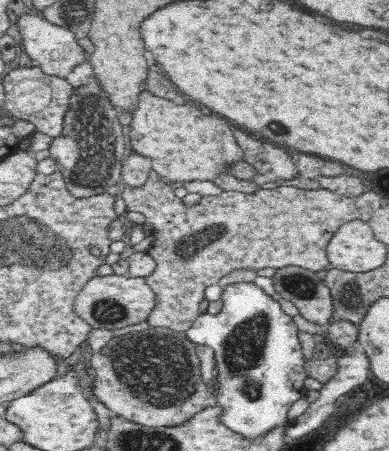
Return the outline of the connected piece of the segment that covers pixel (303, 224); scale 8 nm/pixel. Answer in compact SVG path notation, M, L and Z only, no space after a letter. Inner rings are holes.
M151 170L143 187L126 186L121 195L127 211L143 214L145 227L154 235L154 240L146 251L157 262L157 267L146 277L146 282L157 296L157 305L148 317L148 325L178 332L189 329L197 319L207 285L218 283L223 276L234 270L258 270L263 267L278 270L287 266L299 266L313 272L325 269L330 264L326 249L337 229L344 223L360 218L354 198L348 195L323 188L309 190L294 186L261 188L252 194L223 191L216 196L203 196L198 204L187 207L155 170Z

